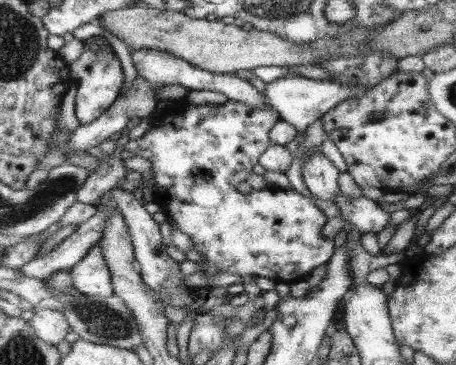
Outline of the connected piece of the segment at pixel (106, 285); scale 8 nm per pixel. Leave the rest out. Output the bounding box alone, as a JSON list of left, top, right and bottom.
[69,241,113,298]

